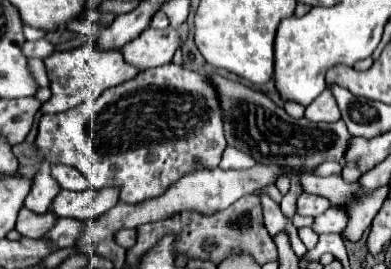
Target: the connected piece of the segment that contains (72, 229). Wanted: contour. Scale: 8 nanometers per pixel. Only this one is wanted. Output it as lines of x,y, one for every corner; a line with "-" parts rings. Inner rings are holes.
59,218
55,226
45,234
45,240
53,250
71,248
79,238
79,232
83,230
83,226
85,222
75,222
73,218

